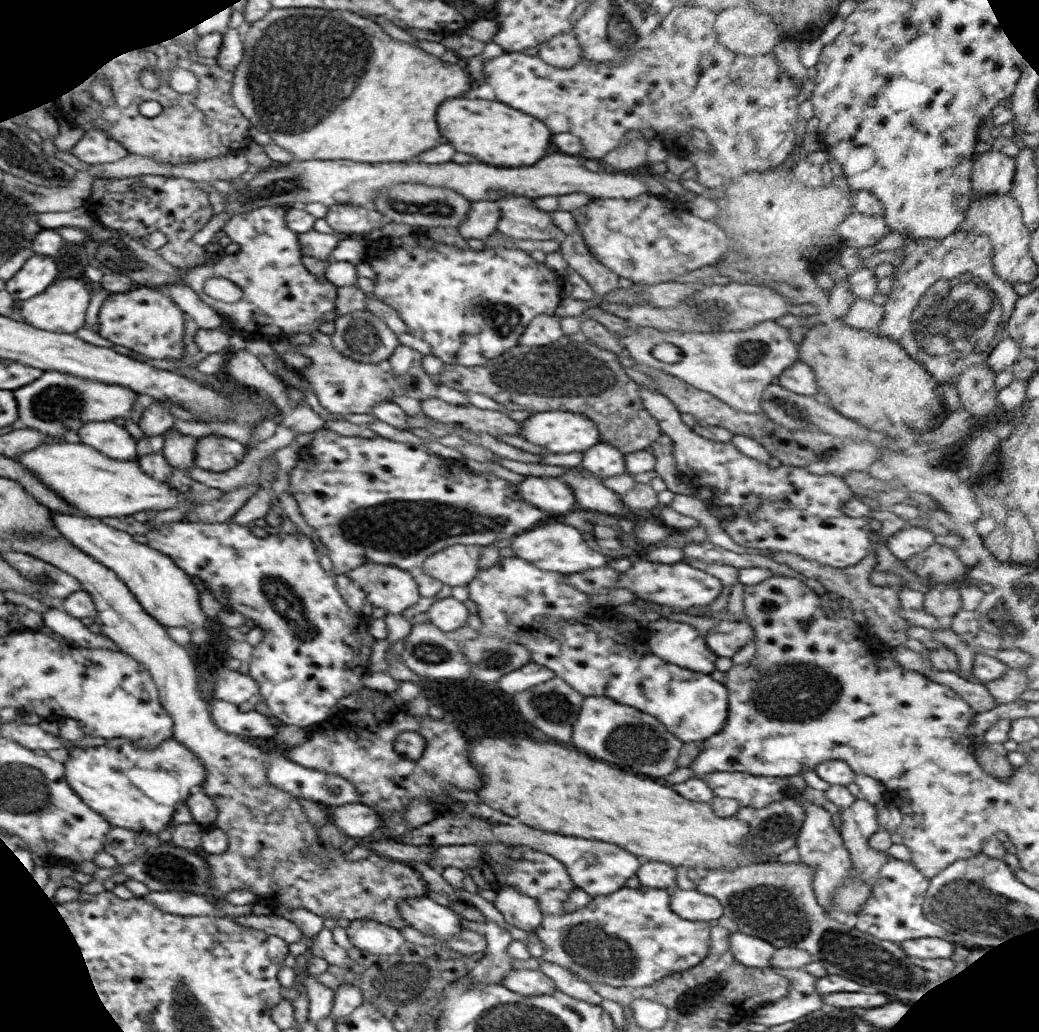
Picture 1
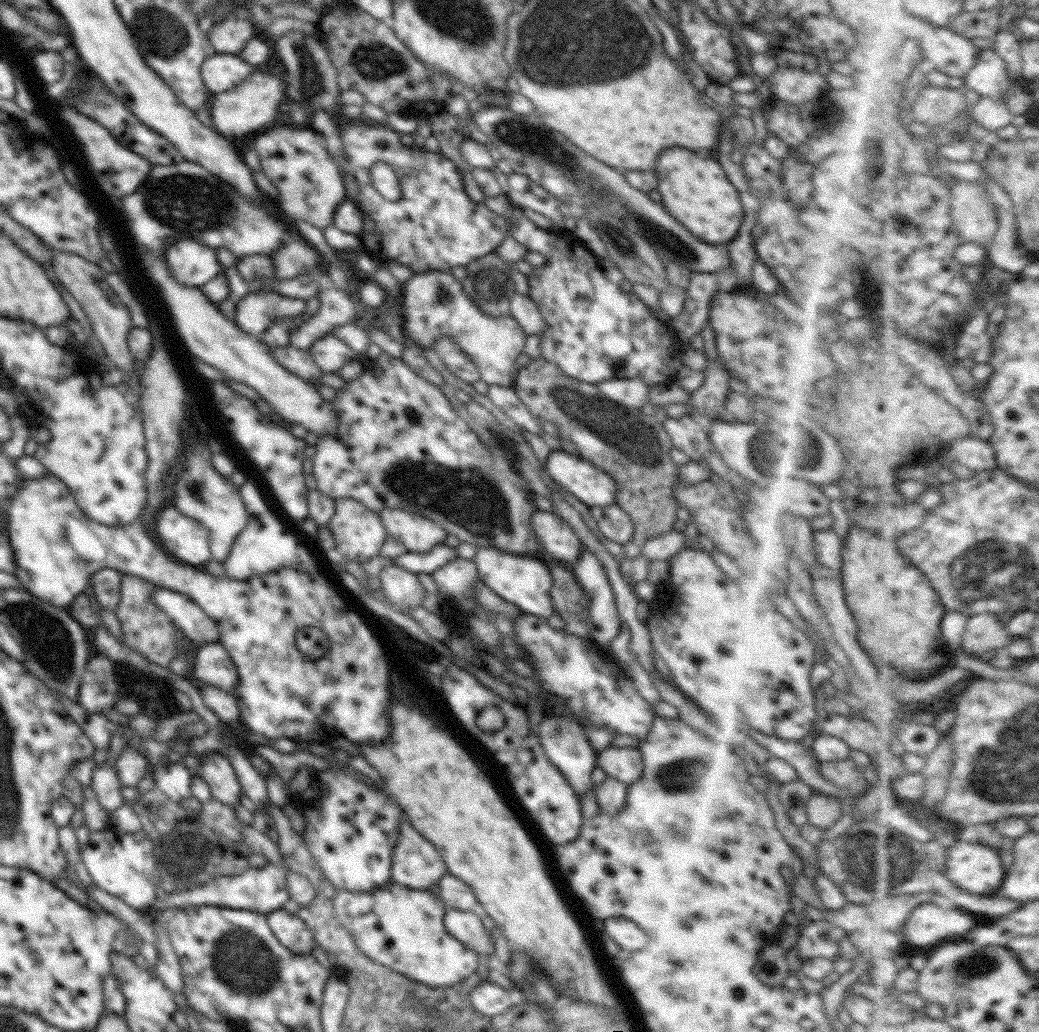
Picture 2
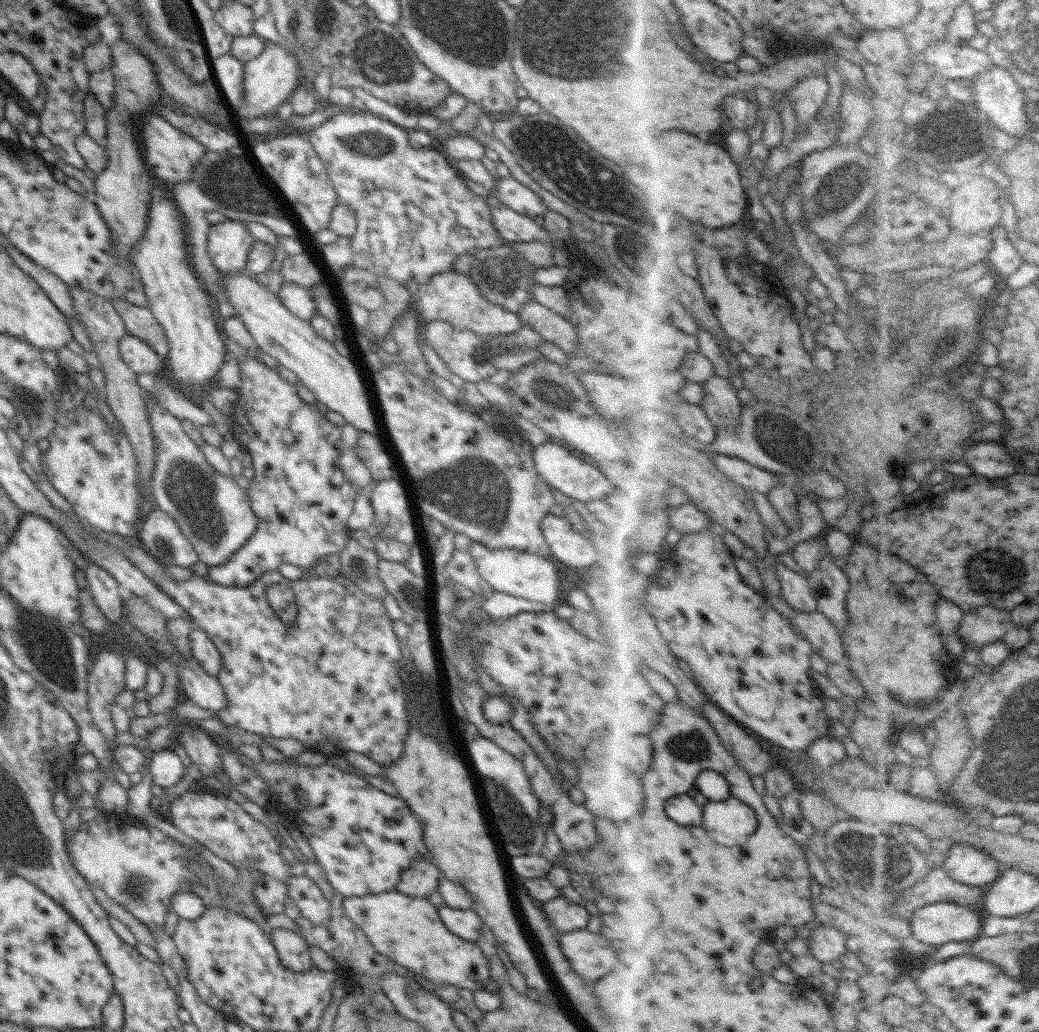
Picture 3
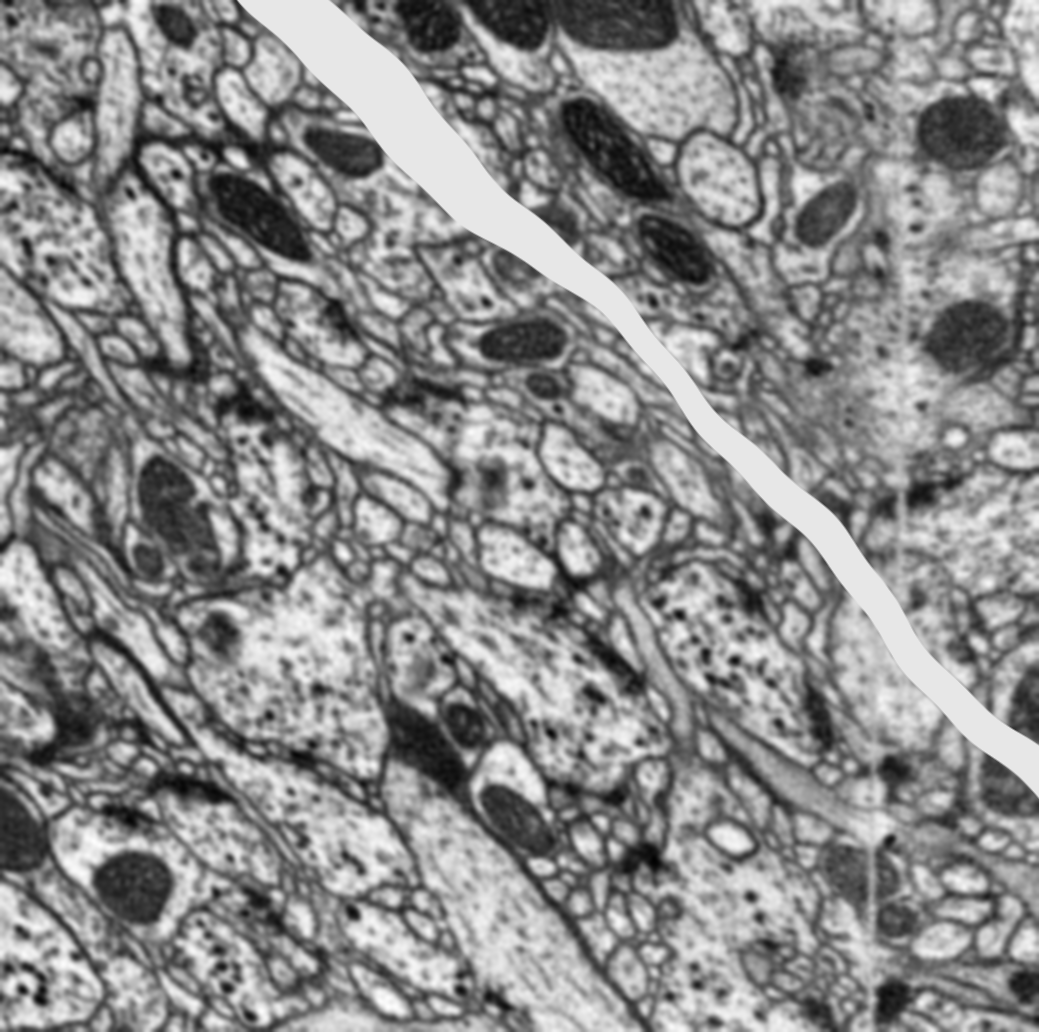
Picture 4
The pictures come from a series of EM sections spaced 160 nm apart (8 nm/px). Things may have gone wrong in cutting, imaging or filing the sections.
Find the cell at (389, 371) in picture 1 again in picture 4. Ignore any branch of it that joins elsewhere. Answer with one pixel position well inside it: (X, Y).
(469, 292)

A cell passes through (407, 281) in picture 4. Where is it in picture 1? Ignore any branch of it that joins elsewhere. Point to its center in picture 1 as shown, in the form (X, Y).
(281, 298)

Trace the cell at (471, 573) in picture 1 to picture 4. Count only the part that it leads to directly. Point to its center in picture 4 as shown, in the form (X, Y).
(403, 498)

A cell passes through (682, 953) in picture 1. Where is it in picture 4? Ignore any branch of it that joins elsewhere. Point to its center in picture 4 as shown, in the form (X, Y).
(382, 935)

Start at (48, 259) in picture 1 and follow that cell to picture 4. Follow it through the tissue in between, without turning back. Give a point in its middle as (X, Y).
(243, 110)

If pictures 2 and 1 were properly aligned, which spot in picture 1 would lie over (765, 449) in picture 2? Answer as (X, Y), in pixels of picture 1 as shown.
(686, 312)

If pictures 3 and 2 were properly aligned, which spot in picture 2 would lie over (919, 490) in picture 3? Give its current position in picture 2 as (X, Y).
(922, 489)

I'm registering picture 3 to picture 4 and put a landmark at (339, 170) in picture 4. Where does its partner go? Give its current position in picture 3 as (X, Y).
(343, 165)

